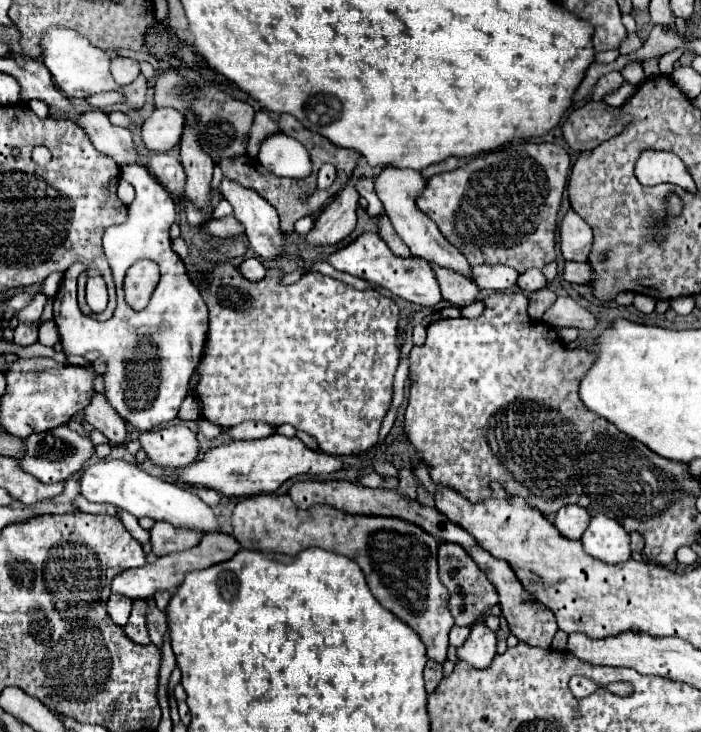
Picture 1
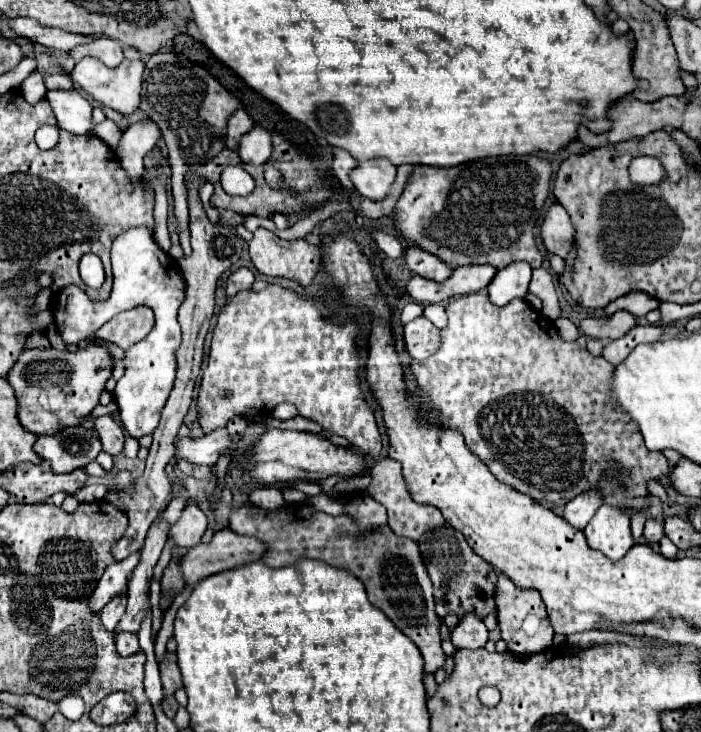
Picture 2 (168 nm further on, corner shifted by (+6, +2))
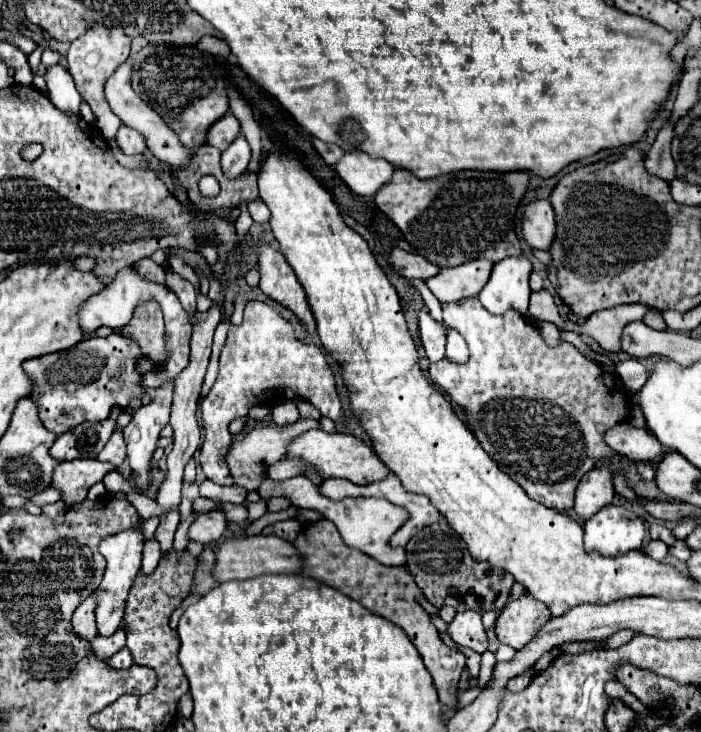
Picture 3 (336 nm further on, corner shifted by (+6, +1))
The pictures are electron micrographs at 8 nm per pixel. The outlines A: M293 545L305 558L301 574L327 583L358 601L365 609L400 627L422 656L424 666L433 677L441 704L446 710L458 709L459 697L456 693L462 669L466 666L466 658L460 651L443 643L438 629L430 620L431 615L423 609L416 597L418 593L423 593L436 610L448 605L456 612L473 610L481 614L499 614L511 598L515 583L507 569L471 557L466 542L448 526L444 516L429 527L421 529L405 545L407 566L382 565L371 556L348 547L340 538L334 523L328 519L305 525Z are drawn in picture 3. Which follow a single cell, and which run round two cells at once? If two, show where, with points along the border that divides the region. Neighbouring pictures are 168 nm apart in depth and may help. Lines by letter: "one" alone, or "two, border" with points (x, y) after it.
A: two, border (407, 566), (413, 581), (421, 591)

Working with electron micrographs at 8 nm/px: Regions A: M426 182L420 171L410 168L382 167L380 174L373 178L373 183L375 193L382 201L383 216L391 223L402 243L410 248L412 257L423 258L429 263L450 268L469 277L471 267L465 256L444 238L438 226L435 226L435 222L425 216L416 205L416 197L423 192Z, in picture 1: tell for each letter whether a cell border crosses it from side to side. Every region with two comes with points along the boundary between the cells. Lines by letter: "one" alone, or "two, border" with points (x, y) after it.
A: one

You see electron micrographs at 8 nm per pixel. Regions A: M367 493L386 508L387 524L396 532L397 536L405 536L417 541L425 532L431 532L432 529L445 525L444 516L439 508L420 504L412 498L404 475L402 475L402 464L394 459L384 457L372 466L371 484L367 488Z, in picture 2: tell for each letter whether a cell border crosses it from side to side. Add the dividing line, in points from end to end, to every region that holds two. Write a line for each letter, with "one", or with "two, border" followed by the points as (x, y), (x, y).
A: one

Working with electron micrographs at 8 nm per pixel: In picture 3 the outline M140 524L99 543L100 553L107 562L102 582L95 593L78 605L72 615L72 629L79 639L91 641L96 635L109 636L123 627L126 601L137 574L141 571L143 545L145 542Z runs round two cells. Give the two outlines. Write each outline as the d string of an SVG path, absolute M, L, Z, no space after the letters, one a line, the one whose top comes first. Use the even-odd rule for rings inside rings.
M140 524L116 535L103 539L99 543L100 553L107 562L102 582L98 586L95 607L95 620L98 634L109 636L123 627L126 601L137 574L141 571L143 545L145 542Z
M97 592L84 598L72 615L72 629L79 639L91 641L99 635L95 620L96 596Z

